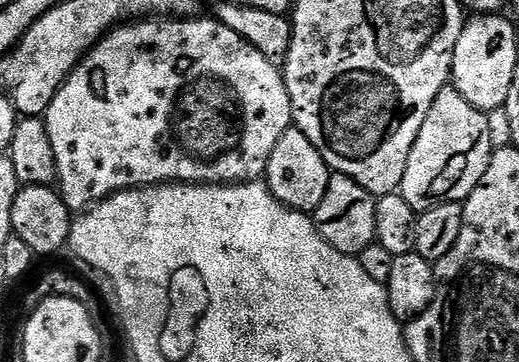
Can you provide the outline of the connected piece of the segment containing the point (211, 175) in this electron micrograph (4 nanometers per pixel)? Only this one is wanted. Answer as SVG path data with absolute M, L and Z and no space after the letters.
M139 18L134 22L120 23L83 57L61 90L57 90L53 102L49 102L45 123L49 142L53 145L53 158L57 158L57 191L72 213L82 213L88 206L98 204L113 193L127 192L131 188L150 188L152 184L245 184L258 181L266 173L273 146L281 142L281 134L293 124L291 103L280 65L269 62L265 54L253 50L241 34L233 34L233 30L220 20L199 19Z

